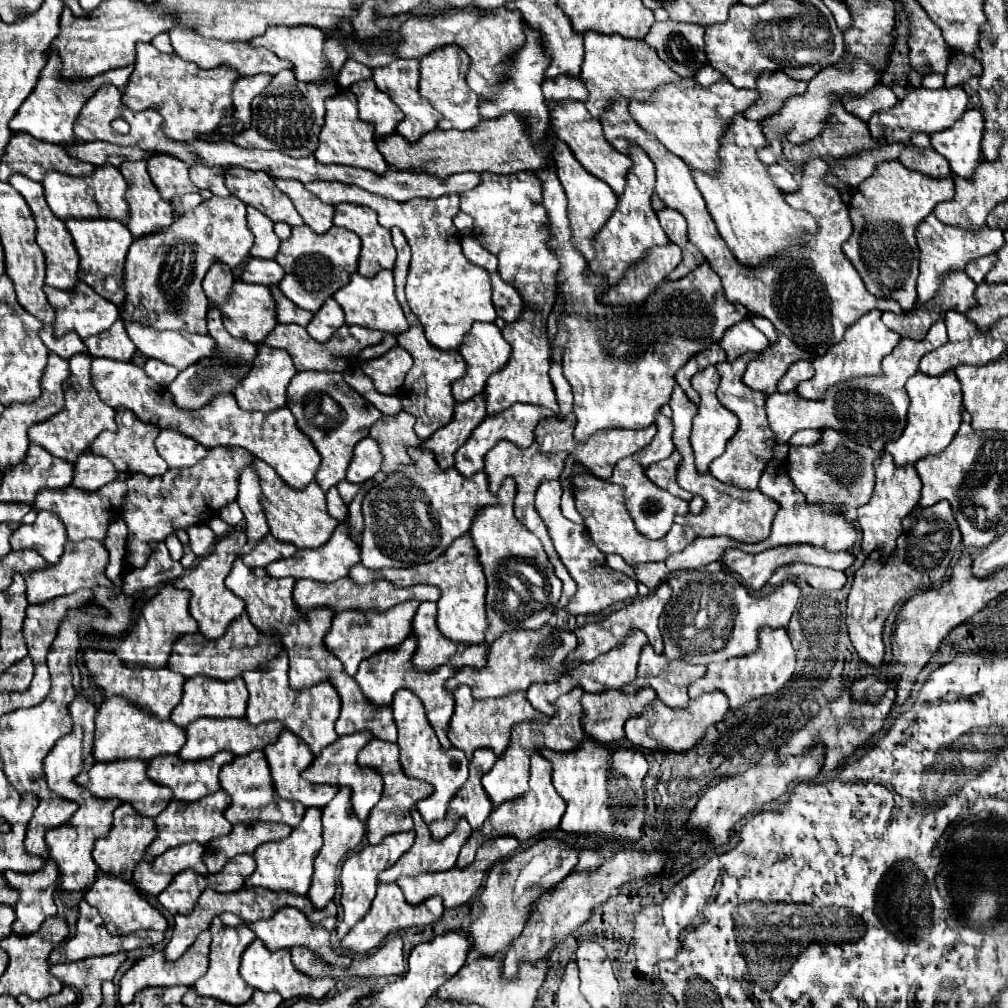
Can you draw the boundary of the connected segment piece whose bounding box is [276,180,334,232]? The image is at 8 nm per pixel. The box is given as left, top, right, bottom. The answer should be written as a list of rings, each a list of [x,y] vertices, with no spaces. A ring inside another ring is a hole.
[[[276,180],[276,188],[282,190],[294,202],[306,226],[310,226],[316,232],[326,232],[332,228],[334,206],[320,202],[320,198],[316,198],[296,180]]]

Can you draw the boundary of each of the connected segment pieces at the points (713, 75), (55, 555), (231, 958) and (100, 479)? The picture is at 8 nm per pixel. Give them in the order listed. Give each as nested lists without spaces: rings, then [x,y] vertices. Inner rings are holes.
[[[710,64],[708,66],[704,66],[704,70],[700,70],[700,74],[696,74],[696,80],[698,80],[698,84],[700,86],[712,86],[714,82],[720,82],[720,80],[724,80],[724,74],[722,72],[718,72],[718,70],[714,70]]]
[[[38,512],[34,524],[20,524],[16,534],[10,538],[10,544],[12,550],[36,550],[50,564],[56,564],[64,552],[66,540],[68,534],[60,516],[50,512]]]
[[[214,918],[212,920],[212,926],[210,926],[210,932],[212,932],[212,944],[210,944],[210,966],[208,966],[208,972],[196,980],[194,984],[194,990],[200,994],[200,996],[206,996],[206,998],[214,998],[214,1000],[220,1000],[220,1002],[226,1002],[226,1004],[244,1004],[252,998],[254,990],[252,986],[248,986],[240,974],[238,974],[238,966],[240,966],[240,954],[246,950],[246,946],[256,938],[256,934],[252,934],[252,930],[242,924],[238,928],[226,928],[220,918]]]
[[[86,452],[82,454],[74,464],[74,486],[84,490],[98,490],[108,482],[114,482],[118,478],[118,472],[114,464],[100,454]]]

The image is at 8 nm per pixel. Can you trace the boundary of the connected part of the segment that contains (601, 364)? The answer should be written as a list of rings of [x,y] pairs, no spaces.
[[[540,170],[536,176],[542,180],[544,190],[544,206],[550,216],[550,230],[552,230],[552,250],[556,250],[560,258],[560,270],[558,270],[558,290],[564,292],[566,298],[566,312],[558,320],[564,324],[570,332],[570,344],[562,358],[564,376],[572,386],[574,394],[574,414],[576,414],[576,428],[574,428],[574,440],[586,442],[592,434],[600,430],[612,430],[612,428],[632,428],[642,430],[654,424],[654,414],[660,410],[662,404],[670,400],[670,394],[674,390],[674,374],[688,362],[696,350],[708,346],[708,342],[718,342],[720,334],[740,318],[746,318],[748,312],[740,304],[732,304],[724,298],[722,284],[718,274],[712,270],[708,262],[700,266],[700,270],[694,270],[686,278],[680,280],[668,280],[656,294],[648,298],[644,306],[636,310],[636,306],[604,306],[598,304],[594,298],[594,288],[590,278],[584,276],[586,260],[580,254],[580,250],[572,242],[572,228],[568,220],[568,204],[566,194],[556,178],[556,170]]]

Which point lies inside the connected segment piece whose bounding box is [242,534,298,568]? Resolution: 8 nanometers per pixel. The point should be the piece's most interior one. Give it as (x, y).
(269, 549)

